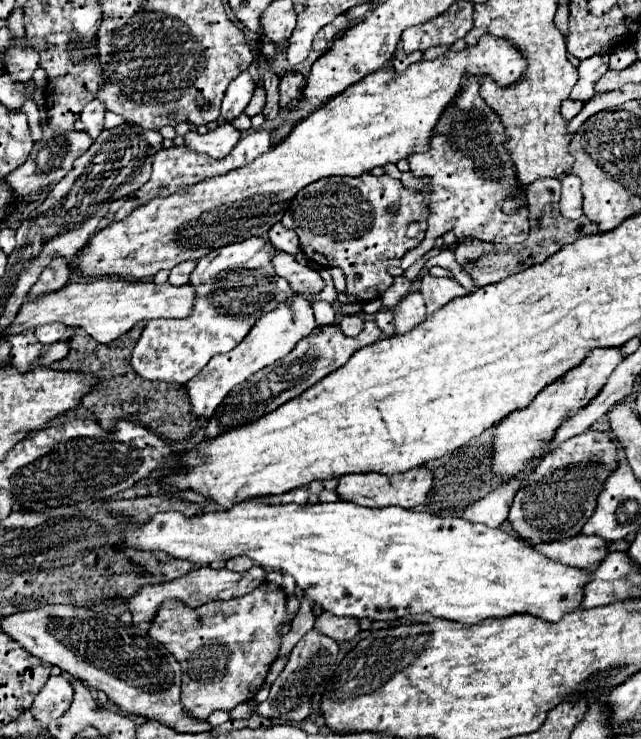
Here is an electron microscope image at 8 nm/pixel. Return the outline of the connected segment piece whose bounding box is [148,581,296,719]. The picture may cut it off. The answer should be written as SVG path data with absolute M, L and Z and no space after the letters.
M262 583L256 591L230 601L212 601L202 607L188 607L178 599L166 599L152 619L150 637L160 641L180 663L182 667L182 703L200 719L206 719L212 711L232 711L236 705L252 701L262 683L266 681L268 669L278 657L280 647L280 627L284 623L292 623L296 613L288 615L286 611L286 593L280 585Z

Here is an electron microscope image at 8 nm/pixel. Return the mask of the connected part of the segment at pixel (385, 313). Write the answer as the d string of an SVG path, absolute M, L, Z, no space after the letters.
M380 309L376 313L376 325L380 327L380 331L384 333L384 337L392 337L396 335L396 329L394 329L394 315L390 309Z

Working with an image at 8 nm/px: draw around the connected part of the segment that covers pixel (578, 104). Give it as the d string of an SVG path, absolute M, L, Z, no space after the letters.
M566 99L566 101L562 103L562 115L564 115L564 119L572 119L572 117L576 117L576 115L582 111L582 107L584 107L582 101Z

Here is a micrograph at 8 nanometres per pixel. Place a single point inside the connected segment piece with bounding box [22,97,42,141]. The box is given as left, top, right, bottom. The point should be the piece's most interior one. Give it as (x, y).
(30, 109)

